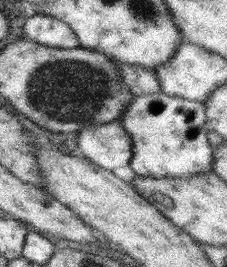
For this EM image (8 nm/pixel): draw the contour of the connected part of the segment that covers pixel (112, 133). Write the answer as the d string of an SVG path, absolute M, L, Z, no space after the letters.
M121 120L90 125L77 133L78 153L106 170L130 166L133 157L132 137Z

